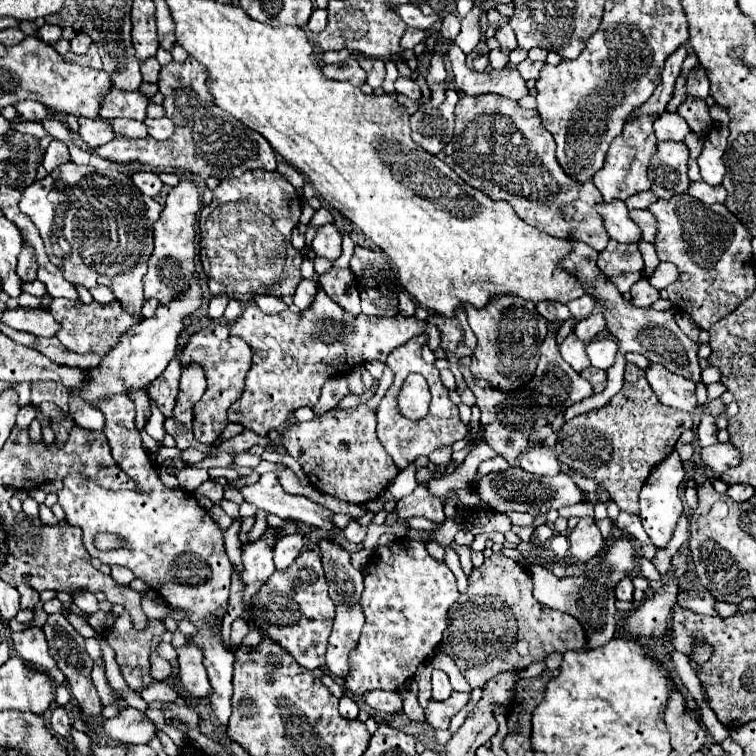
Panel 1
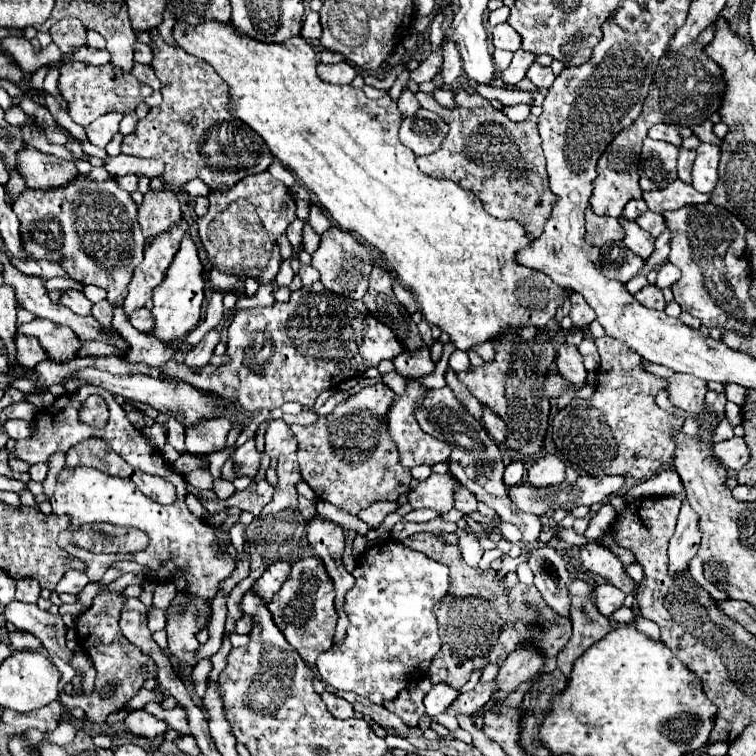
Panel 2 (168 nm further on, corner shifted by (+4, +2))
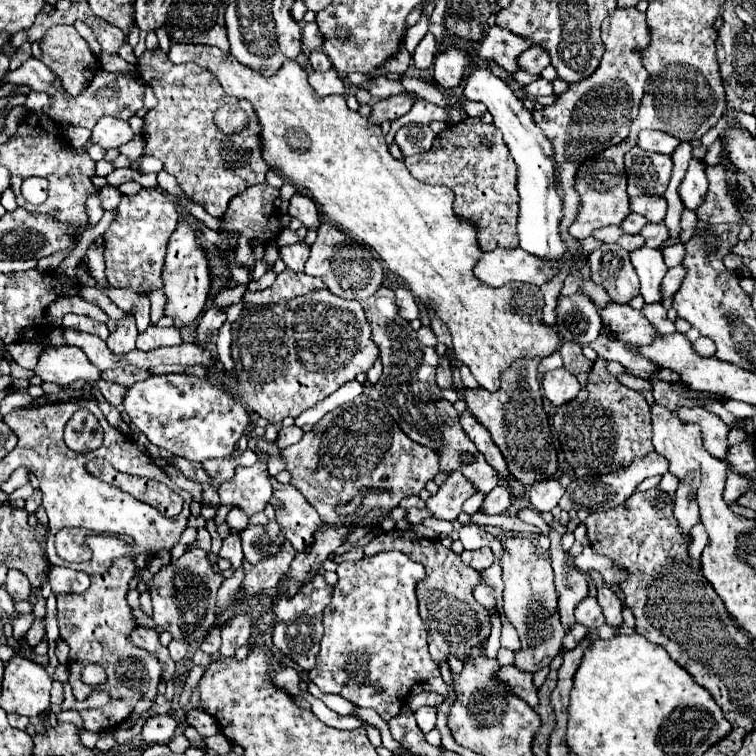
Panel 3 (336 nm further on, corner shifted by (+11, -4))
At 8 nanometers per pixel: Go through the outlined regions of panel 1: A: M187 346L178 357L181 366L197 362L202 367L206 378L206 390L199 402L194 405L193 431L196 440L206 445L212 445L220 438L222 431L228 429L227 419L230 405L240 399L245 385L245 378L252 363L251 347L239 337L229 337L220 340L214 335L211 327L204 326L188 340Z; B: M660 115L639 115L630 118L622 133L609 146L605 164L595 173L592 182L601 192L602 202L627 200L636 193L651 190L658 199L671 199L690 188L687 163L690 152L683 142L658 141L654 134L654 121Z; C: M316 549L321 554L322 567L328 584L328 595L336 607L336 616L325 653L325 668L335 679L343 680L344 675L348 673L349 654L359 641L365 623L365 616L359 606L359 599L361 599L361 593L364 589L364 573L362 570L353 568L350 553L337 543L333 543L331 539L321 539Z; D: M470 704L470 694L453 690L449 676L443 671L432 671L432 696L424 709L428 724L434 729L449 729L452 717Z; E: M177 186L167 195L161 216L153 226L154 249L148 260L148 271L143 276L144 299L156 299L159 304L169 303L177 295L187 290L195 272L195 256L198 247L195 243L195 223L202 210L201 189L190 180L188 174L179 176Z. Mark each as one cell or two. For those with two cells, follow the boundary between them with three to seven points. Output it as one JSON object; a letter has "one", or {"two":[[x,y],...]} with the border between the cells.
{"A":"one","B":{"two":[[657,140],[647,168],[650,189]]},"C":"one","D":{"two":[[454,692],[445,699],[439,701],[431,700]]},"E":"one"}

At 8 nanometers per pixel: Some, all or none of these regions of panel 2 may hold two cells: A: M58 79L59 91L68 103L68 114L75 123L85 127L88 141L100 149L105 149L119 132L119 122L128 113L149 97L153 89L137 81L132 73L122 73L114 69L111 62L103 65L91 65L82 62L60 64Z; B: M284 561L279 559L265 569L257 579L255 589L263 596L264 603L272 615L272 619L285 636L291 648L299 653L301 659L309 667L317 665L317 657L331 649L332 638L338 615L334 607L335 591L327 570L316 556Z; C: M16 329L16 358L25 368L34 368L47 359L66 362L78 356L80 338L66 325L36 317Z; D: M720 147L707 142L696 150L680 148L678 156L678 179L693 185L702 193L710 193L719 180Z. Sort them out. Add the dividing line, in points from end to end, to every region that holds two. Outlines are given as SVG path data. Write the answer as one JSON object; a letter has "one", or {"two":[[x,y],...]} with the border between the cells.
{"A":{"two":[[124,115],[114,111],[107,112],[95,118],[85,127]]},"B":{"two":[[292,561],[286,578],[265,603]]},"C":{"two":[[18,333],[33,335],[49,358]]},"D":{"two":[[696,150],[691,170],[692,183]]}}

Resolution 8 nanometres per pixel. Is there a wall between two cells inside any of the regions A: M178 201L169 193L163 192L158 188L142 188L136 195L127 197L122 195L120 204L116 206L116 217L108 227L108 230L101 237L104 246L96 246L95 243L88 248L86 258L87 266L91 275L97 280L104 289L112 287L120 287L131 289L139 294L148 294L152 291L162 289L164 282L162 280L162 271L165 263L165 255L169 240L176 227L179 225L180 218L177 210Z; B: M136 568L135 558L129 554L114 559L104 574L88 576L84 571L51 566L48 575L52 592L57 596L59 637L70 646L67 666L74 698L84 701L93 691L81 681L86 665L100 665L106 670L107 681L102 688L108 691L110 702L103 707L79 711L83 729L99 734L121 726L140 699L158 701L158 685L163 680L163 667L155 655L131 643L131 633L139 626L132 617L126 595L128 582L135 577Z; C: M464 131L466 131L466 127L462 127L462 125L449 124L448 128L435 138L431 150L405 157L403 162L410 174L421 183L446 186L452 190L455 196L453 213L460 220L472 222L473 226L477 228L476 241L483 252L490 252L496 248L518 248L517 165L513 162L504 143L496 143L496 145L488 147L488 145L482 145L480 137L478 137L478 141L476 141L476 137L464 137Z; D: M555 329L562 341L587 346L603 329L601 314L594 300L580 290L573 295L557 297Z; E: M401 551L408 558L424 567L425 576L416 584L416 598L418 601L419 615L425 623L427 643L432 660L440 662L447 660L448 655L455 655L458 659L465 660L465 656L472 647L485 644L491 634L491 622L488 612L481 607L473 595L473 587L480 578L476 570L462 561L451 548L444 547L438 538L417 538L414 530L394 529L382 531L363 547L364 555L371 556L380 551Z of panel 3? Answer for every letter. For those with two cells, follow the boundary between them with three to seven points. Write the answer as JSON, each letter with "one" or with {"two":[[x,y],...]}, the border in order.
{"A":{"two":[[104,246],[105,276],[110,285]]},"B":{"two":[[90,576],[90,584],[85,590],[79,593],[64,592],[56,595]]},"C":"one","D":"one","E":"one"}

